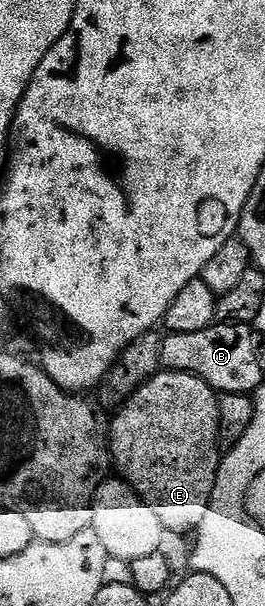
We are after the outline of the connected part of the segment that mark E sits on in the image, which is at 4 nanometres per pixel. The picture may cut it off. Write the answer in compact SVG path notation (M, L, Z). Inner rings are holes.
M159 371L126 400L109 422L108 448L117 476L151 505L167 534L193 534L204 523L204 515L208 515L220 464L218 398L214 388L196 375Z

